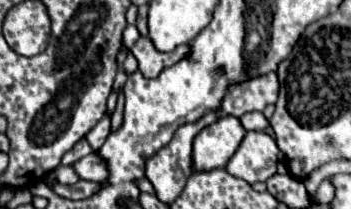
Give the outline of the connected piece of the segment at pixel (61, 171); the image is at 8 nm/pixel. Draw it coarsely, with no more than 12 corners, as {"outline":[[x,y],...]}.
{"outline":[[59,165],[57,181],[61,185],[75,185],[75,169],[71,165]]}

